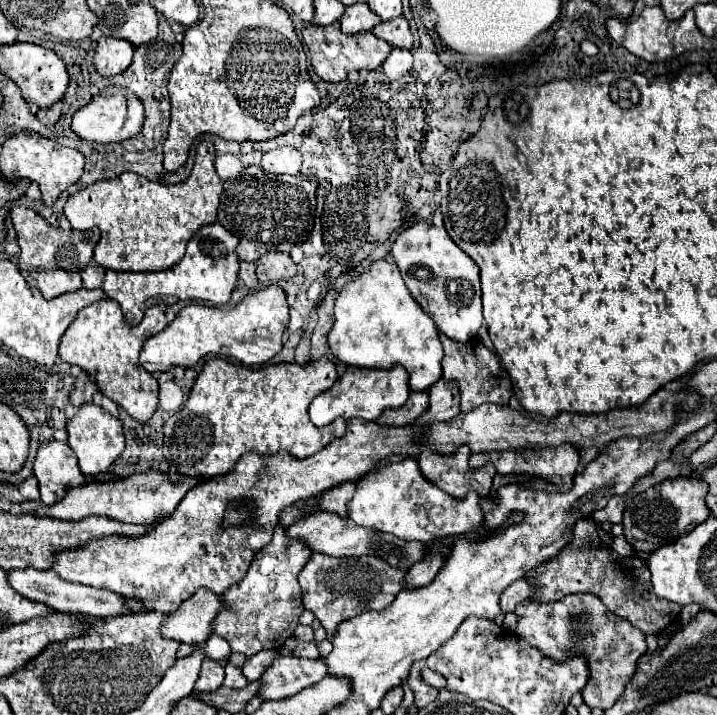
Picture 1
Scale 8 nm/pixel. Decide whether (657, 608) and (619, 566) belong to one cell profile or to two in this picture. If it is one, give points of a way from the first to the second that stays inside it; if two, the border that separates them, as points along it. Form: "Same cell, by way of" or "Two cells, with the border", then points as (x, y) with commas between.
Same cell, by way of (631, 593)

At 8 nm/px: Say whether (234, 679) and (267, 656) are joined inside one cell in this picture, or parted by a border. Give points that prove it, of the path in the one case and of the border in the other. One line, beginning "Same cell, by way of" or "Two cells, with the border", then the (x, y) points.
Two cells, with the border (242, 668), (242, 672), (246, 675), (246, 678), (248, 679), (249, 683)

